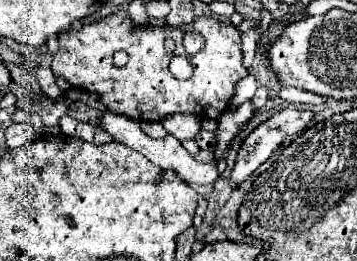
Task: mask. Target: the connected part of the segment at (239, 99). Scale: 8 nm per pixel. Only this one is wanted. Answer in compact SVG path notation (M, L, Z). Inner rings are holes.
M248 74L246 78L242 78L242 80L238 82L236 94L234 94L234 98L232 98L232 106L240 106L240 104L244 104L246 100L250 100L250 98L256 94L256 90L258 90L256 76Z

